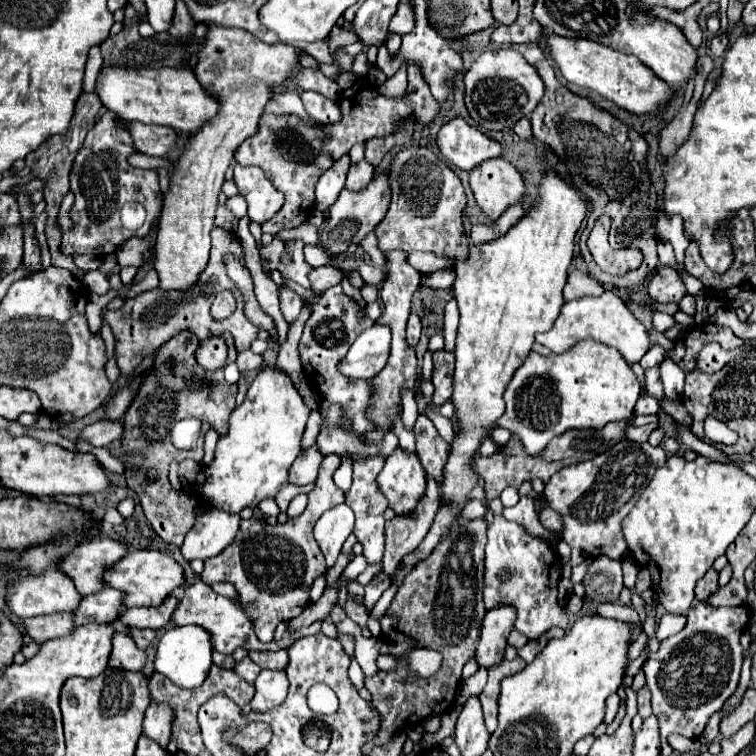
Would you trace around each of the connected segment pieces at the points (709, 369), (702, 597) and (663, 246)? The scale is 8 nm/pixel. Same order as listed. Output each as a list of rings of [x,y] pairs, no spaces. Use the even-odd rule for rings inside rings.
[[[711,342],[697,356],[697,366],[699,366],[699,370],[703,370],[707,374],[713,374],[713,372],[719,372],[725,364],[729,364],[731,358],[733,358],[731,352],[725,352],[721,348],[721,344]]]
[[[713,568],[707,570],[707,574],[697,582],[697,588],[695,588],[695,598],[699,602],[705,602],[711,594],[715,594],[719,590],[719,584],[717,584],[717,572]]]
[[[662,239],[658,242],[657,253],[660,259],[660,263],[663,266],[671,266],[671,268],[679,271],[673,247],[667,240]]]

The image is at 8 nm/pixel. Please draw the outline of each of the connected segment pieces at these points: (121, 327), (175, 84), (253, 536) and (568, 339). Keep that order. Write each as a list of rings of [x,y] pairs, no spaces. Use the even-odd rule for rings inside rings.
[[[213,228],[213,248],[211,248],[209,264],[203,270],[203,274],[199,276],[199,282],[189,292],[173,292],[173,290],[153,288],[153,290],[141,292],[135,298],[129,298],[125,302],[125,306],[119,310],[113,310],[113,312],[103,310],[103,318],[111,324],[115,340],[117,340],[117,364],[127,378],[133,376],[133,372],[137,370],[137,366],[143,362],[143,358],[147,354],[153,354],[161,344],[165,344],[179,330],[191,330],[199,336],[201,366],[213,366],[213,370],[223,368],[225,360],[227,360],[227,344],[223,340],[223,332],[228,331],[233,335],[235,344],[237,344],[237,352],[251,348],[251,342],[257,340],[261,328],[257,328],[257,324],[249,324],[249,320],[243,312],[245,298],[241,296],[241,292],[237,292],[237,286],[229,280],[229,276],[225,272],[223,256],[229,252],[233,252],[241,260],[241,264],[245,264],[245,254],[243,254],[237,234],[225,232],[223,228]],[[223,288],[229,288],[235,294],[237,310],[227,319],[213,320],[209,314],[209,308],[215,300],[215,294],[221,292]]]
[[[105,68],[103,76],[97,80],[95,92],[99,94],[103,106],[117,112],[125,120],[171,126],[187,134],[199,132],[213,116],[217,116],[219,110],[217,96],[201,88],[189,68]]]
[[[337,454],[325,456],[315,488],[307,494],[309,504],[301,516],[273,526],[263,524],[263,520],[257,518],[241,520],[235,542],[229,544],[219,556],[205,560],[201,580],[209,586],[215,582],[231,582],[237,588],[249,616],[255,620],[255,634],[261,642],[271,642],[279,622],[287,622],[293,616],[299,616],[303,608],[311,604],[311,584],[327,570],[325,556],[313,536],[313,526],[325,510],[345,502],[343,490],[339,490],[333,482],[333,472],[337,470],[339,462],[341,458]]]
[[[603,292],[597,298],[585,296],[585,298],[579,298],[579,300],[565,302],[563,308],[561,308],[559,318],[553,324],[553,328],[549,332],[543,332],[543,334],[535,336],[535,340],[539,344],[547,346],[555,354],[567,352],[569,348],[573,348],[575,344],[579,344],[585,338],[593,338],[595,342],[617,348],[629,364],[639,362],[647,354],[647,350],[651,348],[647,328],[631,314],[627,304],[619,296],[615,296],[613,292]]]

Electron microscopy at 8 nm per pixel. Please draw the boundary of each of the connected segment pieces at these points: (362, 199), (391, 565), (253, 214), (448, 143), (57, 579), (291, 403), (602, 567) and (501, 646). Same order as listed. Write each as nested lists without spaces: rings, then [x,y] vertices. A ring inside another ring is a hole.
[[[379,174],[373,178],[373,182],[369,184],[369,188],[361,190],[361,192],[347,192],[343,190],[337,198],[337,202],[329,208],[329,218],[325,220],[323,228],[321,228],[321,248],[325,252],[329,252],[331,256],[339,256],[343,252],[347,252],[351,242],[361,242],[385,216],[387,208],[389,208],[389,198],[391,198],[391,190],[389,190],[389,182],[385,174]]]
[[[427,476],[425,496],[421,496],[421,500],[417,502],[413,516],[395,516],[385,522],[385,574],[391,576],[399,560],[421,544],[421,540],[433,524],[439,506],[439,486],[433,480],[433,476]]]
[[[235,164],[235,184],[239,194],[245,196],[249,204],[249,220],[263,224],[271,220],[277,210],[283,206],[283,196],[273,188],[273,184],[265,178],[261,168],[257,166],[239,166]]]
[[[461,116],[449,120],[437,136],[441,154],[461,170],[471,172],[489,158],[499,158],[503,148],[497,140],[489,138],[481,130],[469,126]]]
[[[47,570],[41,576],[25,576],[9,584],[7,590],[7,604],[11,612],[15,612],[21,618],[31,616],[43,616],[43,614],[55,614],[55,612],[73,612],[77,604],[83,600],[83,596],[73,588],[73,582],[65,576],[61,570]]]
[[[269,366],[261,370],[251,382],[243,404],[235,406],[235,410],[231,412],[229,430],[217,442],[213,462],[199,464],[195,488],[199,488],[201,492],[201,504],[209,504],[217,510],[233,514],[233,512],[241,512],[243,508],[257,508],[257,504],[265,498],[275,498],[281,486],[289,480],[289,468],[301,452],[301,438],[305,432],[307,416],[309,416],[309,408],[301,400],[301,394],[297,392],[293,380],[289,380],[289,376],[285,376],[277,366]]]
[[[607,556],[591,560],[589,570],[585,574],[585,588],[587,588],[587,596],[593,598],[593,602],[597,604],[617,602],[623,590],[621,562],[609,560]]]
[[[499,604],[497,608],[487,610],[481,628],[481,640],[477,646],[477,662],[479,666],[491,668],[503,660],[507,636],[513,630],[517,610],[511,604]]]

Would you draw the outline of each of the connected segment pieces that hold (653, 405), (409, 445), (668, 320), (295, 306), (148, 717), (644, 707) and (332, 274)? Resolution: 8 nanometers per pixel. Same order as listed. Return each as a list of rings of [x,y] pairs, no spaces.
[[[639,396],[637,404],[635,404],[635,414],[657,414],[661,408],[657,404],[657,400],[653,400],[653,396]]]
[[[397,418],[391,427],[391,430],[397,434],[397,438],[399,438],[399,444],[405,448],[405,450],[409,450],[409,452],[415,452],[415,436],[413,436],[413,432],[407,432],[405,428],[403,428],[403,424],[401,424],[401,418]]]
[[[655,312],[655,314],[653,314],[653,326],[655,326],[657,330],[665,332],[665,330],[673,328],[673,324],[675,324],[675,318],[673,318],[673,316],[669,316],[669,314],[665,314],[665,312]]]
[[[283,288],[279,298],[281,298],[281,312],[283,312],[285,322],[293,324],[293,320],[297,320],[299,312],[303,308],[303,300],[293,290],[289,290],[289,288]]]
[[[151,702],[143,720],[143,734],[149,736],[153,742],[161,744],[161,748],[167,748],[171,722],[173,722],[173,710],[167,704]]]
[[[643,686],[637,692],[637,698],[639,698],[639,716],[645,720],[651,716],[651,692],[649,692],[649,688]]]
[[[319,266],[319,268],[311,270],[309,280],[311,280],[311,290],[323,292],[335,284],[341,284],[343,270],[337,266]]]

